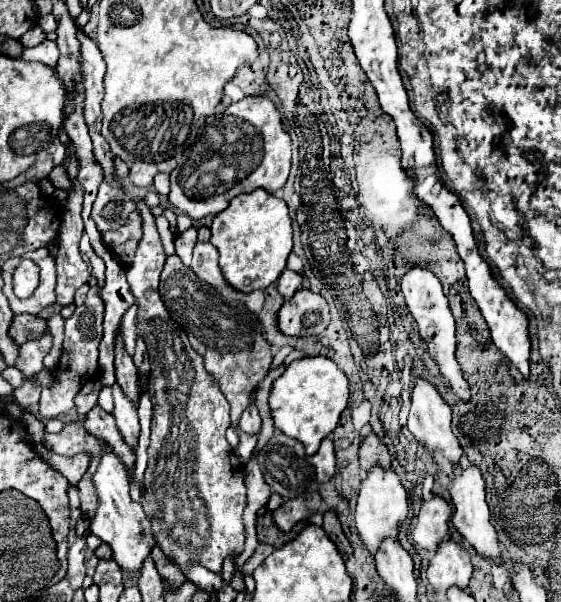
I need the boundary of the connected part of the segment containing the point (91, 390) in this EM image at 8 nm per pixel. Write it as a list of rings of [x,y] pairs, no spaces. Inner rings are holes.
[[[99,380],[87,381],[74,399],[75,408],[79,414],[86,415],[97,404],[100,389]]]

